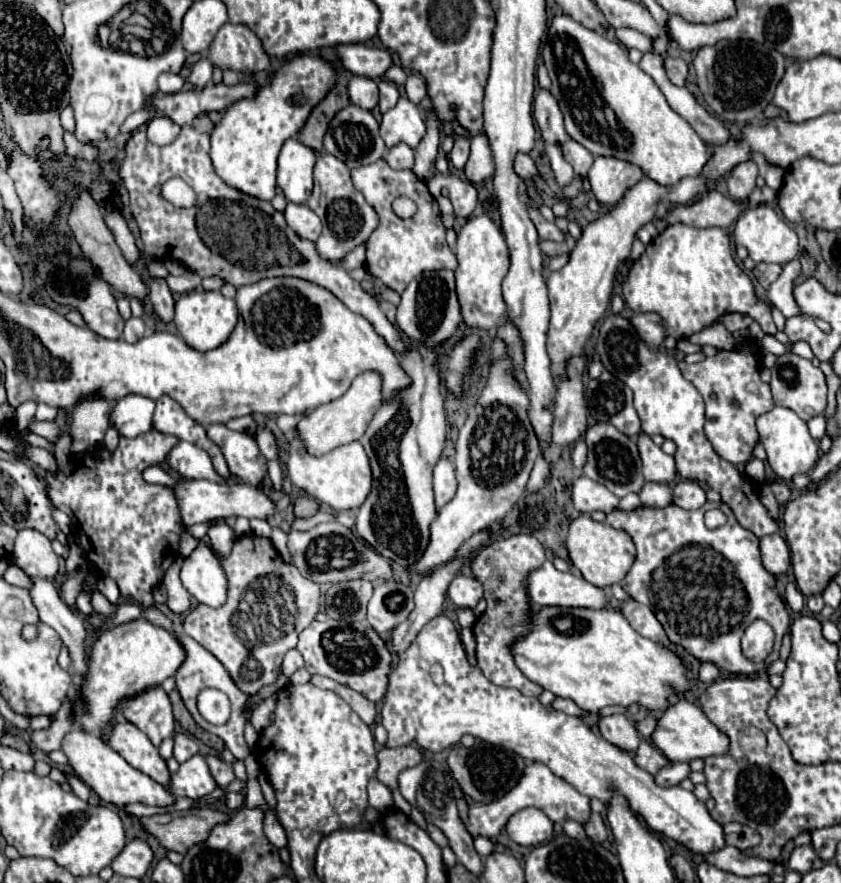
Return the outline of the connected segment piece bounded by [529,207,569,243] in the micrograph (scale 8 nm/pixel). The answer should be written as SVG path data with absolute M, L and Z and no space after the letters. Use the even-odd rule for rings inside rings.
M529 207L529 217L531 217L531 221L535 223L535 227L537 227L537 231L539 231L539 239L541 241L545 241L545 239L551 239L551 241L565 241L569 235L565 233L565 231L561 231L555 223L549 223L549 221L545 221L543 217L541 217L541 213L537 211L537 207Z

